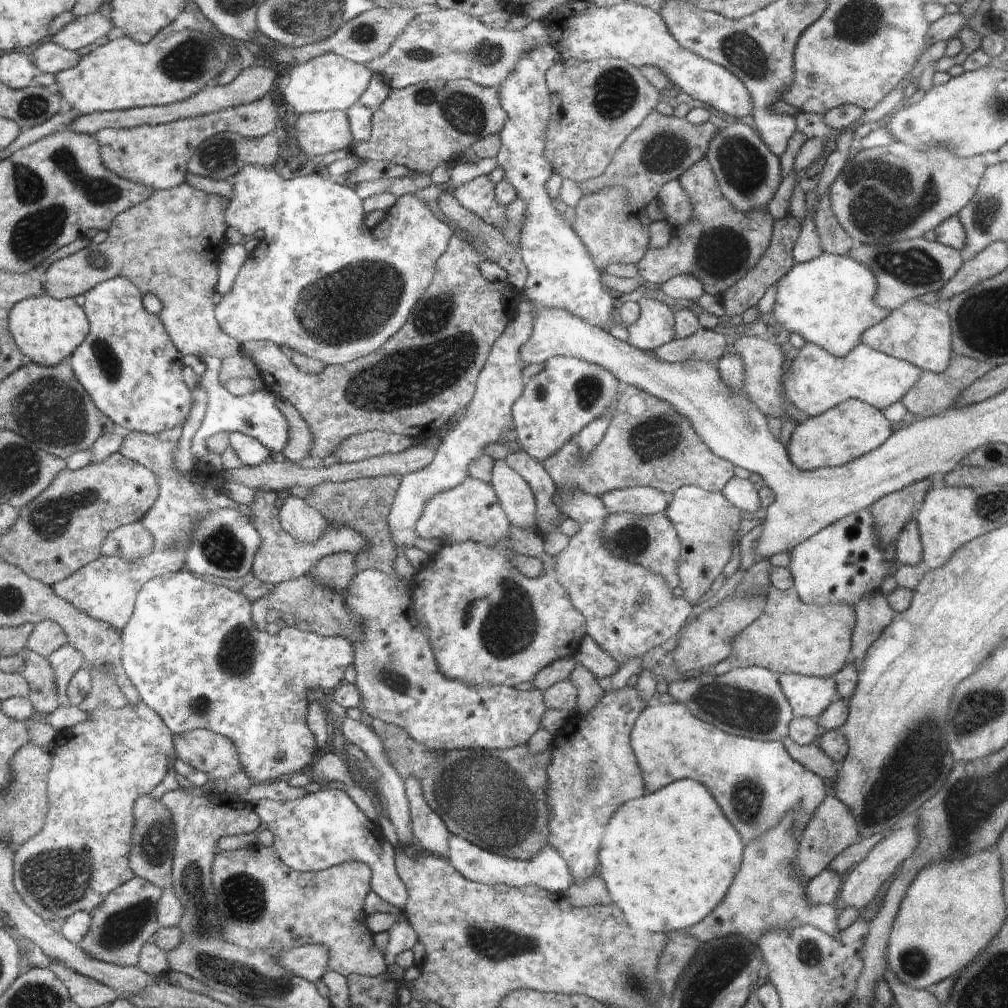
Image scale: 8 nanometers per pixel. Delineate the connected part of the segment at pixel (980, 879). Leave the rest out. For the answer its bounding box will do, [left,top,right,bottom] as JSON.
[887,846,1007,991]

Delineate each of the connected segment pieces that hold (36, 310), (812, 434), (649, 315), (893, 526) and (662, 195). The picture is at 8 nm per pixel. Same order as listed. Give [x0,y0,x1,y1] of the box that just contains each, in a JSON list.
[[9,294,89,367],[787,400,892,471],[628,295,676,351],[871,479,935,549],[658,180,692,228]]

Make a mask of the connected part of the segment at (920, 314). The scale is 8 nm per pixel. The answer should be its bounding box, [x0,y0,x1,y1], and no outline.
[861,299,953,373]

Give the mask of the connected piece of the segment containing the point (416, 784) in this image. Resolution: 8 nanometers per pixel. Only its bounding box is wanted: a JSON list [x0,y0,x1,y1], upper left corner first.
[405,777,452,858]

